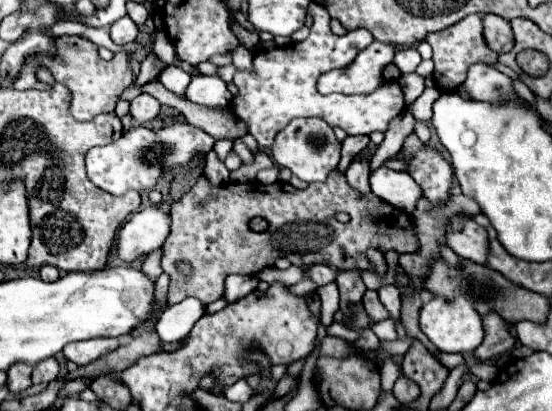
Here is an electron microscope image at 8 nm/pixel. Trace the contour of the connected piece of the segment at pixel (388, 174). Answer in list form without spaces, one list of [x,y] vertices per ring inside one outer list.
[[[381,166],[371,172],[369,182],[375,196],[383,198],[405,214],[413,214],[415,204],[421,198],[421,186],[417,186],[407,172],[395,172],[387,166]]]

